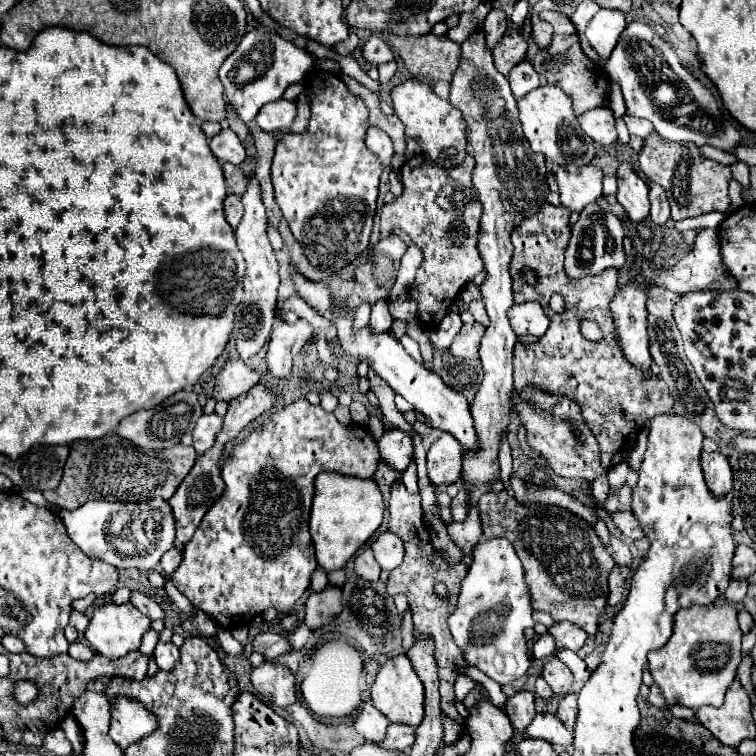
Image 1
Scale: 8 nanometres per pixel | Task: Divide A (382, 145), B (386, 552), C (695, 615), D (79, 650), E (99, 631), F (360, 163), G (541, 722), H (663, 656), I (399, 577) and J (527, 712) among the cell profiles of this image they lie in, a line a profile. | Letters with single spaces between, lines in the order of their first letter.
A
B
C H
D
E
F
G
I
J

